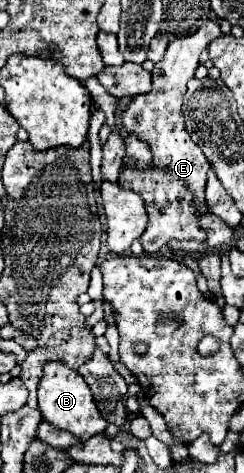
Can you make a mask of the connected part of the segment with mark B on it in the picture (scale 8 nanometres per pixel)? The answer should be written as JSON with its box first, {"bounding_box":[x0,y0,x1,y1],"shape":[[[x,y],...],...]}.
{"bounding_box":[37,362,107,442],"shape":[[[47,362],[43,366],[43,376],[39,380],[37,390],[39,390],[39,410],[43,414],[43,420],[47,420],[55,428],[71,432],[81,442],[85,442],[91,436],[101,434],[105,430],[107,420],[97,410],[89,386],[77,374],[77,370],[71,370],[61,362]]]}

